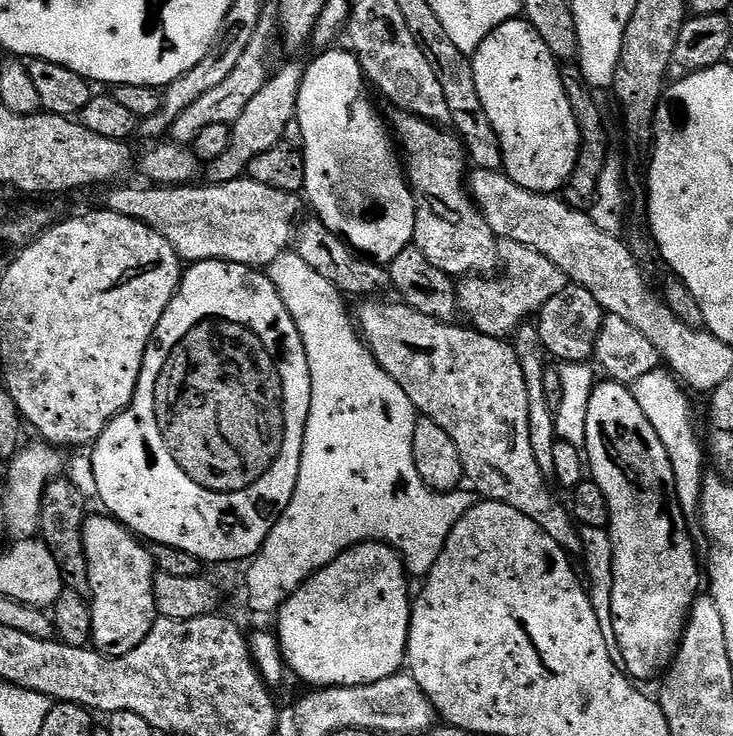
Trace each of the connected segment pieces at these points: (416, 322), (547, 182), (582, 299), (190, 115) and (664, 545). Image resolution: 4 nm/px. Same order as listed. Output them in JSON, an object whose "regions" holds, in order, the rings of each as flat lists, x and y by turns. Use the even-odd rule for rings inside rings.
{"regions":[[[364,302,360,309,355,309,354,320,358,325,358,331,367,344,368,349,374,354,374,358,382,366,382,370,386,370,386,374,390,374,390,378,394,378,394,382,398,382,398,386,402,386,402,390,406,390,406,398,410,398,410,402,414,405,417,413,425,420,433,420,438,422,438,426,442,426,442,430,446,430,446,434,450,434,450,438,454,438,454,446,458,446,458,454,462,458,462,466,467,483,472,483,477,497,484,500,493,500,499,504,506,506,514,506,514,510,518,510,522,514,526,514,526,518,530,518,530,522,534,522,546,534,550,534,550,538,554,538,554,542,558,542,558,546,562,546,565,552,569,554,583,553,582,538,578,531,577,525,574,523,572,513,567,507,564,508,558,501,552,497,552,492,548,489,549,481,542,474,542,470,538,470,538,462,534,458,534,450,530,447,530,402,526,394,526,378,522,378,522,366,518,366,518,354,515,347,507,339,499,336,487,336,476,331,471,326,463,326,464,328,455,328,457,325,452,322,441,322,430,318,426,314,422,314,418,310,408,307,403,302,395,302,396,304,372,304,376,302]],[[517,18,507,20,498,26,498,30,491,32,482,46,478,46,471,61,478,98,482,98,486,118,490,118,490,126,494,128,500,143,503,171,515,184,531,192,559,193,570,178,580,153,580,131,574,110,570,110,570,98,566,98,566,90,562,86,561,65,556,56,550,54,550,46,542,42,538,30,534,30,534,26,530,26,527,20]],[[569,282,554,294,554,298,550,298,550,302,543,304,538,313,538,327,545,353,551,359,553,356,556,362,566,364,591,361,596,354,598,334,602,330,605,315,604,308,598,302,598,298,590,294,590,290,586,290,580,284]],[[265,14,258,22,258,30,246,46,246,51,242,53,242,58,238,61,238,66,234,66,234,71,214,90,202,94,198,102,192,103,187,110,182,110,178,118,173,122,170,129,170,136,175,143,185,146,192,146,198,134,205,130,206,126,224,123,231,125,242,115,242,110,246,110,246,105,252,101,254,94,262,90,262,86,268,81,270,67,268,68,268,55,272,52,272,39,278,36,278,20,275,15]],[[609,379,597,383,590,394,590,410,586,410,586,438,583,451,588,452,588,464,592,467,591,479,596,481,602,494,606,494,606,502,610,510,607,529,608,535,612,537,612,617,614,618,614,634,620,652,619,663,633,681,652,680,656,675,657,679,668,671,672,661,676,658,676,649,679,648,680,639,684,636,684,627,688,625,688,613,692,611,692,603,696,601,702,588,702,564,701,561,700,564,696,561,697,545,692,539,692,533,688,530,688,521,684,518,684,512,680,509,680,499,676,497,674,466,670,462,670,454,666,454,666,446,662,446,662,438,658,438,646,414,642,414,642,406,638,406,631,387,627,384,617,384,616,381]]]}

